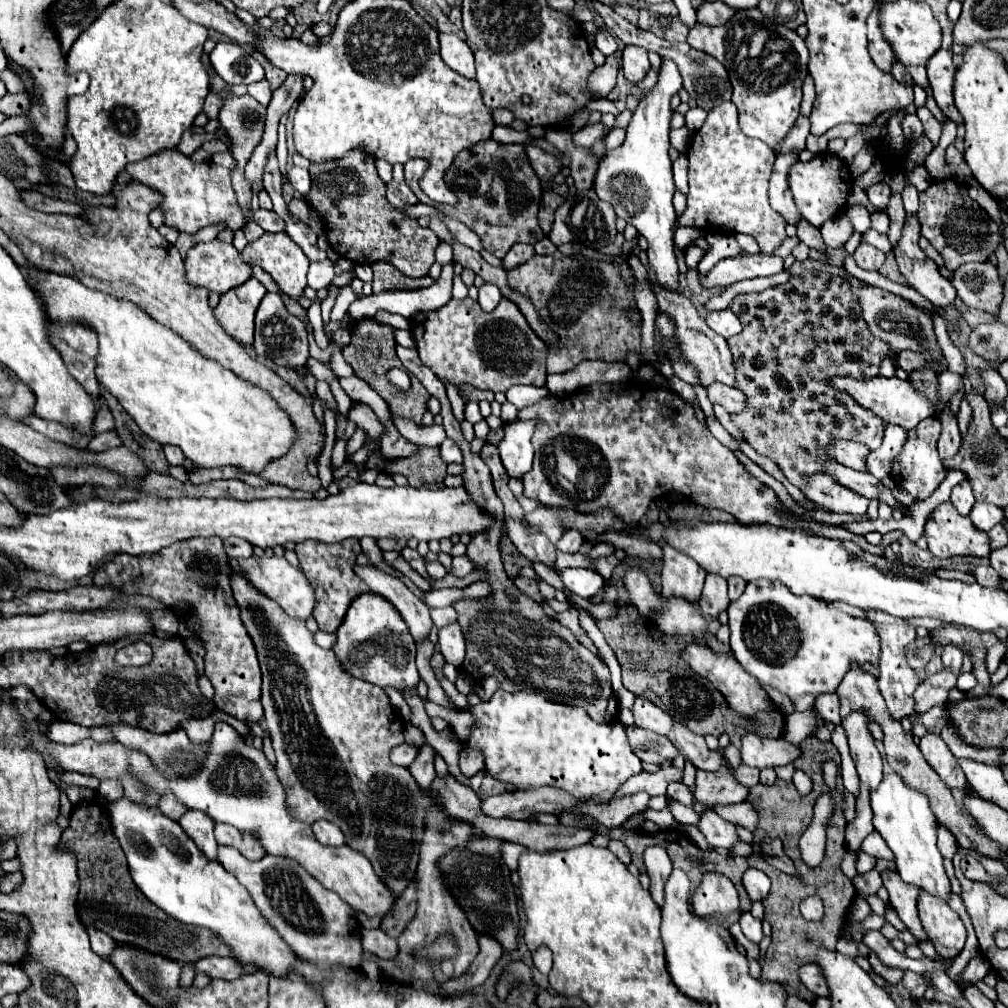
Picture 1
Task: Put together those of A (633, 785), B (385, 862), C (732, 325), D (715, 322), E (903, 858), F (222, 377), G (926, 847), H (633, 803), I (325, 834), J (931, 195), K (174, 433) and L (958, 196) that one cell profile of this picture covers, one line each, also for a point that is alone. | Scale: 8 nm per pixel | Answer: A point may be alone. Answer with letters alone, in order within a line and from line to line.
A
B
C D
E G
F K
H
I
J L

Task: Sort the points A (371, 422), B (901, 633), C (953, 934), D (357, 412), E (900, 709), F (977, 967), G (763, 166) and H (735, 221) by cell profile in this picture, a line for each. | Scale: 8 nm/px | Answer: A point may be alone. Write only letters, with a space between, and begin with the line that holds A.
A D
B E
C
F
G H

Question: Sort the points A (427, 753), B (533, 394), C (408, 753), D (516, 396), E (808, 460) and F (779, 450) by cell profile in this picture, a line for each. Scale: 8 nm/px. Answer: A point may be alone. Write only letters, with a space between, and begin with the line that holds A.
A
B D
C
E F

